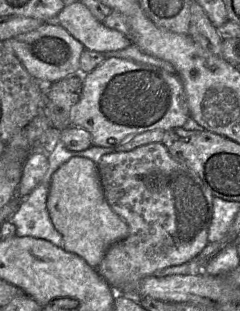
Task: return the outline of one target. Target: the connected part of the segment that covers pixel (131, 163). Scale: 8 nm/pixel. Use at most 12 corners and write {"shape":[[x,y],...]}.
{"shape":[[162,142],[105,154],[117,293],[207,246],[214,195]]}

